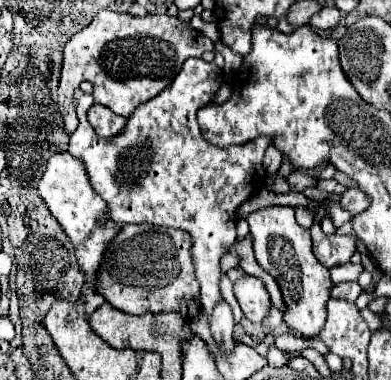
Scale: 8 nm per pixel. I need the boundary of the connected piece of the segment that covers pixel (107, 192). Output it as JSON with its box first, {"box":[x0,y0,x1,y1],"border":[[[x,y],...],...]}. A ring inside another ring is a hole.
{"box":[68,58,272,314],"border":[[[202,58],[186,60],[182,72],[166,90],[162,90],[162,94],[130,114],[124,130],[110,142],[110,146],[106,138],[96,136],[86,120],[86,106],[90,106],[92,96],[78,90],[76,100],[80,124],[70,136],[68,150],[74,158],[84,162],[92,188],[106,200],[108,220],[116,224],[150,222],[182,228],[192,236],[192,258],[206,314],[210,314],[214,304],[222,300],[218,288],[220,258],[236,240],[236,210],[264,186],[266,172],[262,168],[262,158],[264,150],[272,144],[272,136],[258,136],[242,146],[218,148],[202,138],[196,112],[214,102],[222,82],[222,70],[214,62],[204,62]],[[132,148],[144,148],[140,154],[140,166],[144,166],[144,170],[138,178],[132,178],[128,172],[128,152]]]}

